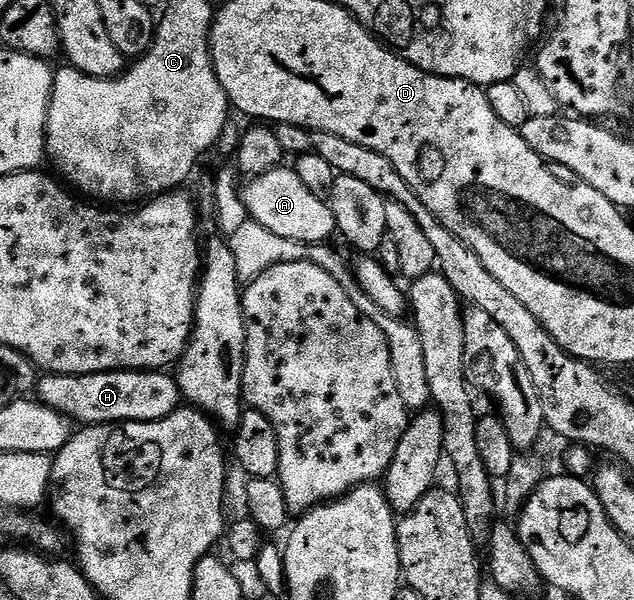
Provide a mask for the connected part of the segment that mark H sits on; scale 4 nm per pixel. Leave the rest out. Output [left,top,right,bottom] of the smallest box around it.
[35,370,183,426]

